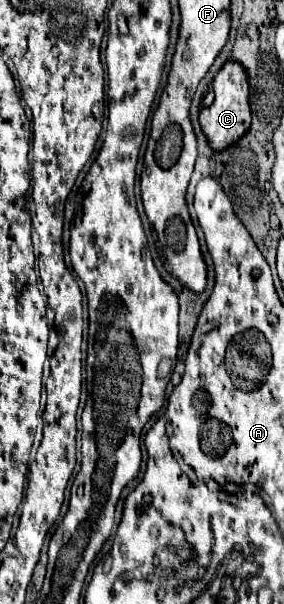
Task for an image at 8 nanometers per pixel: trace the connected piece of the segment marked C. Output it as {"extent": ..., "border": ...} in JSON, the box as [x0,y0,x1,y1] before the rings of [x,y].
{"extent":[200,62,252,152],"border":[[[226,62],[222,70],[216,74],[212,80],[212,90],[214,90],[214,102],[208,108],[200,110],[200,126],[202,132],[214,152],[222,152],[228,146],[236,144],[250,128],[252,122],[252,112],[250,112],[250,102],[248,102],[248,78],[244,68],[238,62]]]}

